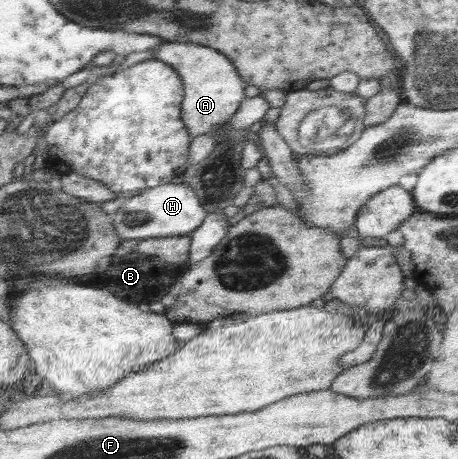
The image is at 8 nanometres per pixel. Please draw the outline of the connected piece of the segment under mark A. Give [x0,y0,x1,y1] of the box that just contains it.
[153,42,246,139]

